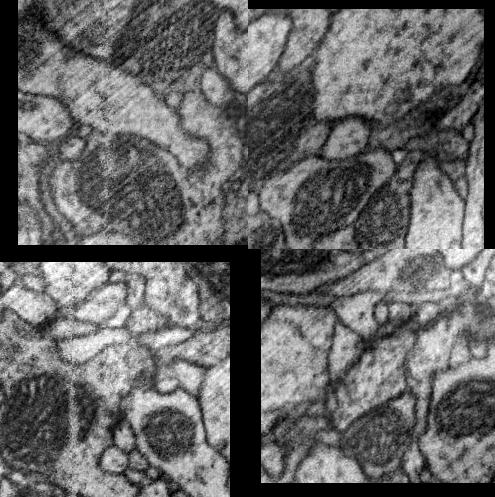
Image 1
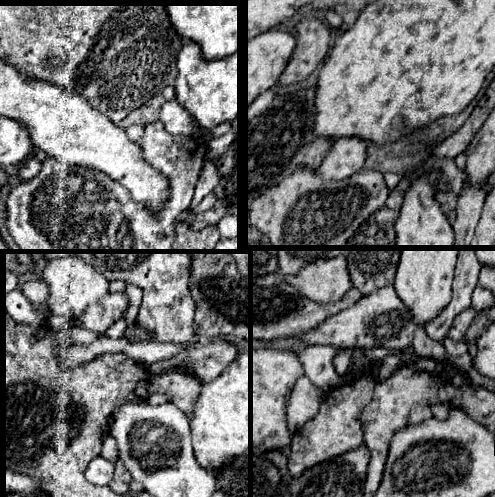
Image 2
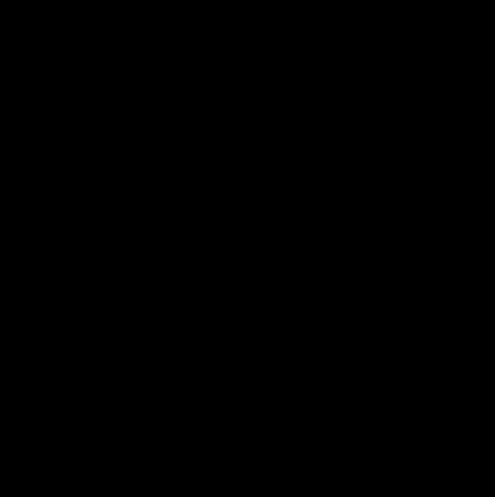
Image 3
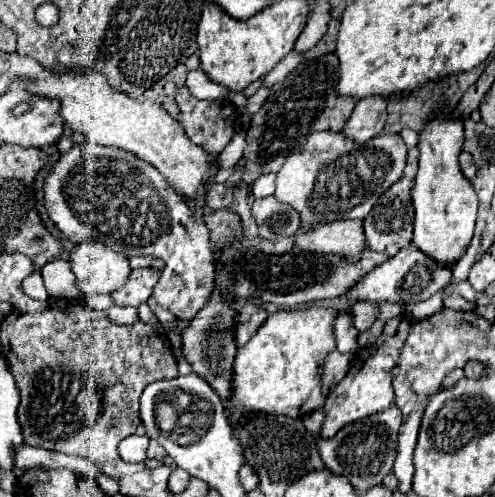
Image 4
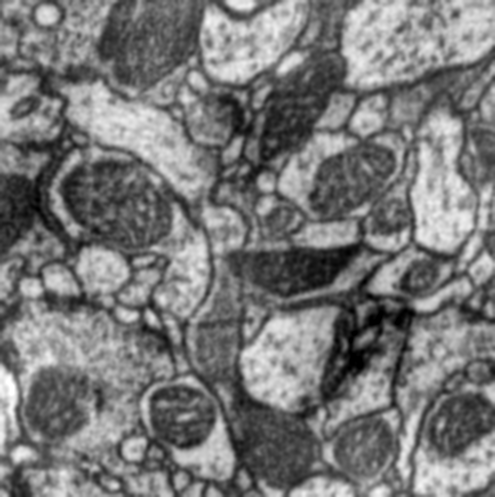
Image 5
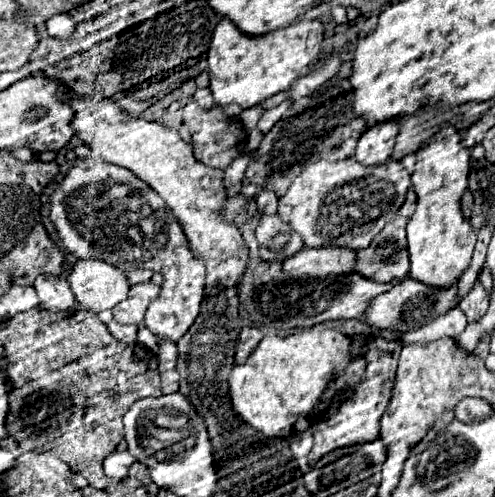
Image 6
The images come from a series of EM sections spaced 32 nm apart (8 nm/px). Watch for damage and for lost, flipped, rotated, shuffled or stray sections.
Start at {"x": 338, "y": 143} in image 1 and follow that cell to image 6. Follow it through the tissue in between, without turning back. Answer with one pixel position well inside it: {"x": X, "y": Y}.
{"x": 377, "y": 145}

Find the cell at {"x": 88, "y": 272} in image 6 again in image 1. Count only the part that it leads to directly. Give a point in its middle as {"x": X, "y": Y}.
{"x": 71, "y": 275}

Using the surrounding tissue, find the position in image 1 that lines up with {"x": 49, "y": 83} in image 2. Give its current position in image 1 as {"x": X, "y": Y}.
{"x": 89, "y": 58}

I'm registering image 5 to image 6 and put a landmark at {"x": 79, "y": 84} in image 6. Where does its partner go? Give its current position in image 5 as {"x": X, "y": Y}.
{"x": 71, "y": 71}

